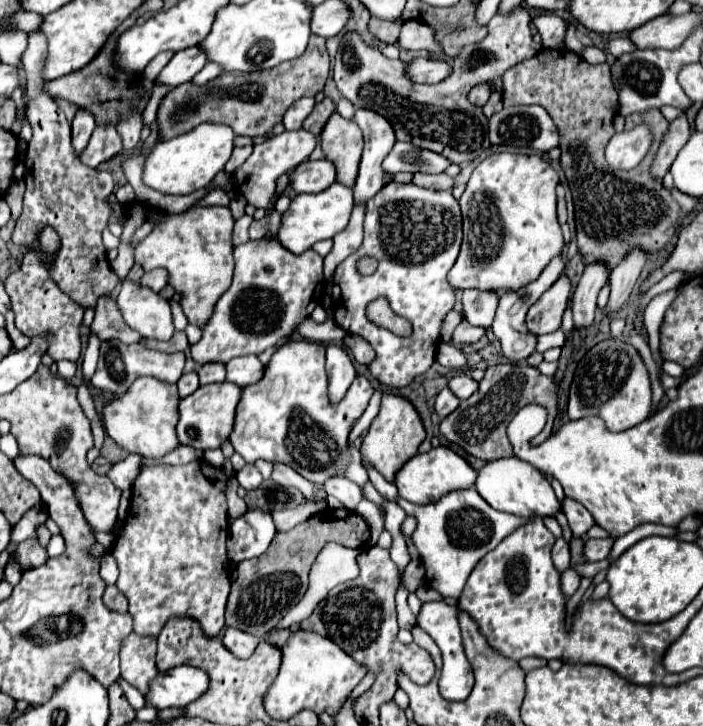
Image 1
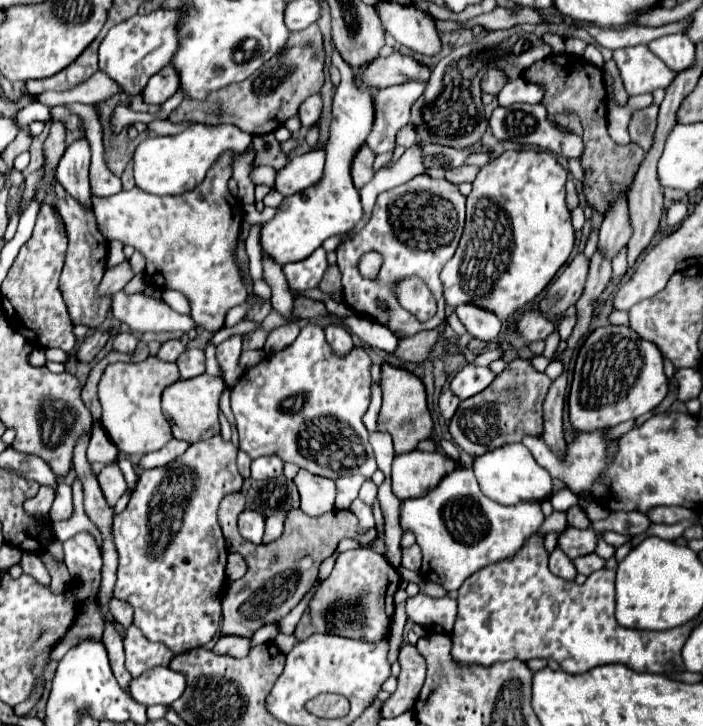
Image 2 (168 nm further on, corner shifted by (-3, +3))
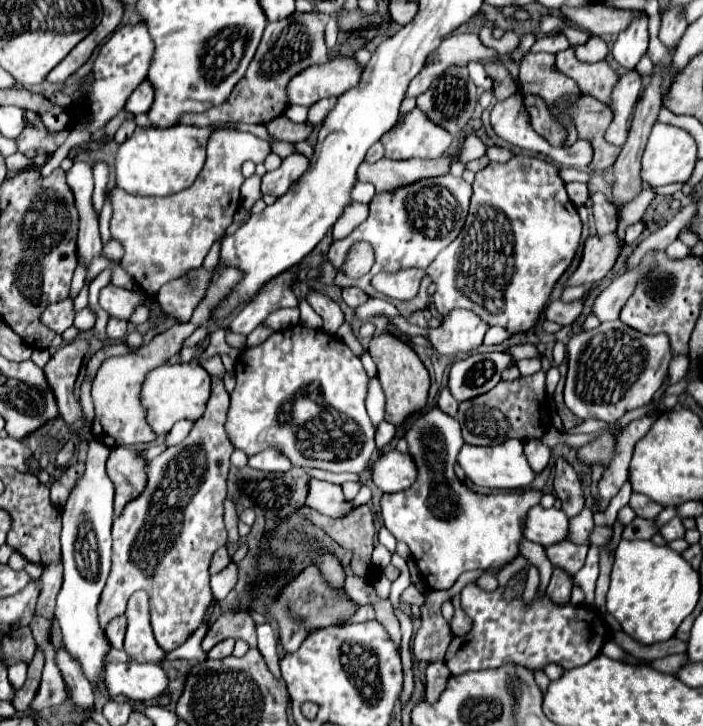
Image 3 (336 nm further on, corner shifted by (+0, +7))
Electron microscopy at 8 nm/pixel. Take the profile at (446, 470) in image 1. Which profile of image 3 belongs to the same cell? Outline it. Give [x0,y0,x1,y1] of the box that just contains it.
[372,450,416,492]

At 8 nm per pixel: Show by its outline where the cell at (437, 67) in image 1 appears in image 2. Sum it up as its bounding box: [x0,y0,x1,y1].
[357,54,433,88]

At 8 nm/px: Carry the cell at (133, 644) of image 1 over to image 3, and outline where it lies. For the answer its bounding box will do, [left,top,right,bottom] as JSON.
[124,592,166,662]

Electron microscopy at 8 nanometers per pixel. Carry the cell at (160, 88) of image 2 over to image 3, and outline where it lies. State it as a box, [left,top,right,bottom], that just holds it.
[124,80,154,116]

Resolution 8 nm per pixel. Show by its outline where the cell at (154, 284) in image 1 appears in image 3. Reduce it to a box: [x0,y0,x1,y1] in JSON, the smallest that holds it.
[40,298,74,334]

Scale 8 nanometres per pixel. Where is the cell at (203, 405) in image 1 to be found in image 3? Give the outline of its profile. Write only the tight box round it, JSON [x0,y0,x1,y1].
[140,362,210,436]

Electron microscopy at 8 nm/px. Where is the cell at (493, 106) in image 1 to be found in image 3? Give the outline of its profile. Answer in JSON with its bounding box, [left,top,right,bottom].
[467,62,493,90]

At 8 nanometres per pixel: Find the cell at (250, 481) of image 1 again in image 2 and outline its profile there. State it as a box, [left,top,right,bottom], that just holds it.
[251,456,283,480]

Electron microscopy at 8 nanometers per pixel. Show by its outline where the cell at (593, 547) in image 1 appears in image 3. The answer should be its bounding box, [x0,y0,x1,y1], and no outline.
[524,508,568,546]

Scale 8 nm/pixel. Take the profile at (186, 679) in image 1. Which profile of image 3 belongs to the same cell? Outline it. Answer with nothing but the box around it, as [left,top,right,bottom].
[104,664,168,702]

